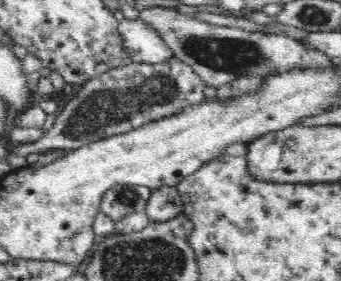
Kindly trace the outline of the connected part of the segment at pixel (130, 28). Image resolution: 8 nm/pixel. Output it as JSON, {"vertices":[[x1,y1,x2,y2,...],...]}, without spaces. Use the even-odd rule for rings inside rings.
{"vertices":[[140,19,120,21,119,34,135,63,159,64,175,59,175,53,166,45,159,30]]}

